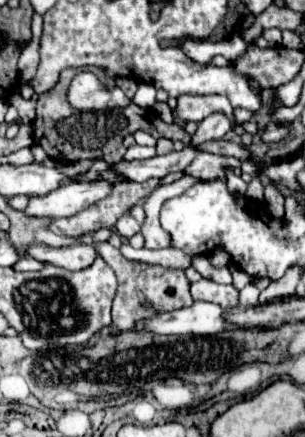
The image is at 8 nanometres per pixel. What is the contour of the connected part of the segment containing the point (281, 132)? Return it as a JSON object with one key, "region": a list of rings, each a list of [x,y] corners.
{"region":[[[270,124],[270,126],[264,130],[262,138],[264,138],[264,142],[278,142],[278,140],[282,140],[286,134],[288,134],[288,126]]]}

